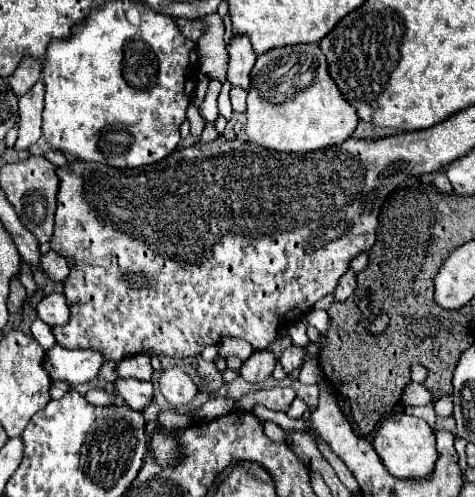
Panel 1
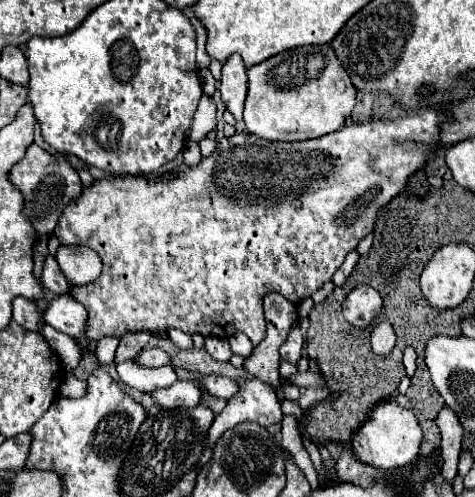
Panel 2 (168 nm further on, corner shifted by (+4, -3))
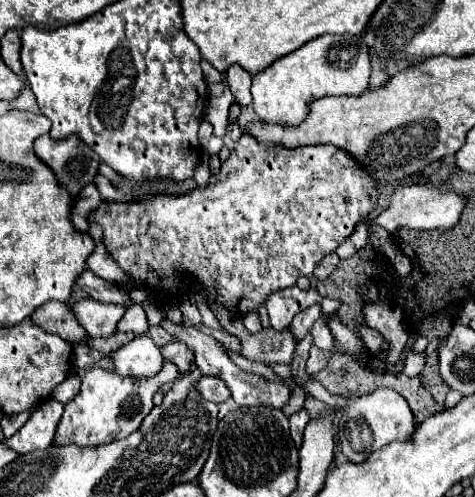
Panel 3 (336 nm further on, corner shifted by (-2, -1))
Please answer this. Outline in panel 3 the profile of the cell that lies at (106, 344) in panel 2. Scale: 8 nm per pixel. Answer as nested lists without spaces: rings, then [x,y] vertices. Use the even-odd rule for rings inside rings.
[[[134,304],[126,310],[126,314],[122,316],[122,320],[116,326],[116,332],[134,332],[134,334],[144,334],[148,332],[148,318],[142,306]]]

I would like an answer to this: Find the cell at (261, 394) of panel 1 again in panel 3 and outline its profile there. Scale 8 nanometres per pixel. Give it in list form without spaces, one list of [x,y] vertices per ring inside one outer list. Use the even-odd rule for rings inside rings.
[[[164,362],[162,372],[156,378],[140,380],[140,378],[126,378],[116,372],[108,372],[104,368],[92,368],[82,378],[82,388],[76,394],[72,402],[64,406],[64,414],[58,422],[54,444],[56,446],[70,446],[76,444],[80,448],[84,446],[100,446],[104,442],[112,442],[116,438],[126,438],[132,434],[140,422],[150,414],[154,408],[152,396],[156,390],[166,384],[178,380],[180,372],[178,366]]]

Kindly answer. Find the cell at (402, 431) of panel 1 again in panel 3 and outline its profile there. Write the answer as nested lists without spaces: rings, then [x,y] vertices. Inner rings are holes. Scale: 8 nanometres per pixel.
[[[308,378],[306,390],[310,396],[318,400],[344,408],[344,416],[340,420],[340,430],[338,430],[338,444],[342,442],[342,452],[352,462],[364,462],[372,452],[392,442],[412,442],[412,434],[416,430],[414,414],[408,402],[394,390],[380,388],[360,398],[342,398],[342,396],[332,396],[328,390],[324,390],[324,386],[316,378]]]

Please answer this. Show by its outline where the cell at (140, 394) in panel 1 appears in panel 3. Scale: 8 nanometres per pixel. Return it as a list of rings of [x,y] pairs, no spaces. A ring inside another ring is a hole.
[[[202,376],[200,382],[196,382],[196,392],[200,394],[200,398],[210,400],[214,404],[220,404],[220,402],[230,398],[230,392],[224,386],[224,382],[220,378],[214,378],[214,376]]]

